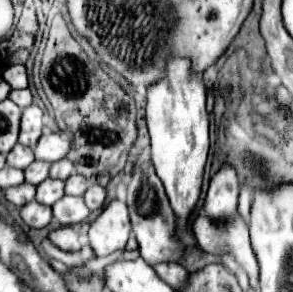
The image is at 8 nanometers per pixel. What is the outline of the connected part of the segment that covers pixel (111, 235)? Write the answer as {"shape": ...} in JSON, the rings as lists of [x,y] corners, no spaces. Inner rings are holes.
{"shape":[[[111,199],[101,215],[89,223],[89,243],[97,257],[105,257],[117,249],[125,249],[131,223],[127,205],[119,199]]]}

